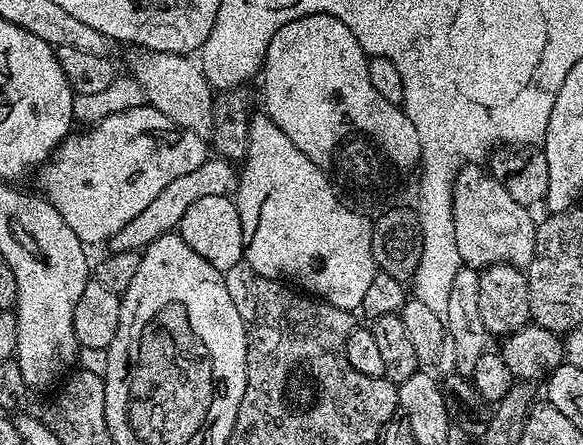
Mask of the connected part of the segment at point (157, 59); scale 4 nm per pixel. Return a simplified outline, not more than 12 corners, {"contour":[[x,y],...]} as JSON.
{"contour":[[143,51],[146,104],[207,139],[215,93],[181,53]]}

